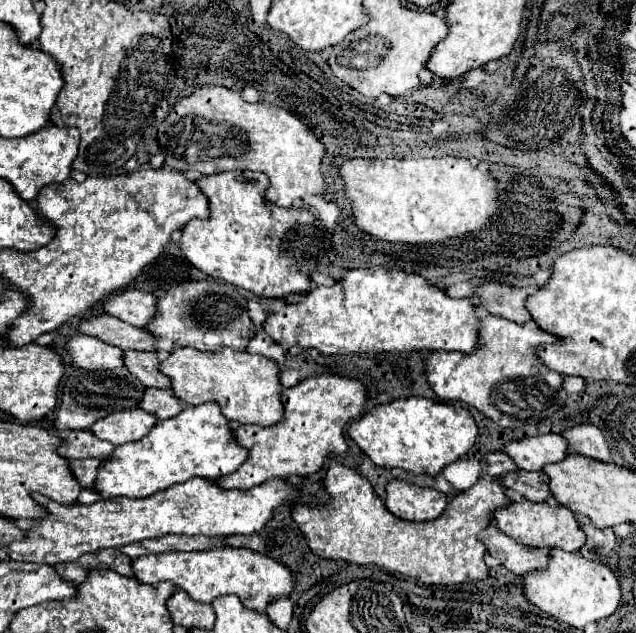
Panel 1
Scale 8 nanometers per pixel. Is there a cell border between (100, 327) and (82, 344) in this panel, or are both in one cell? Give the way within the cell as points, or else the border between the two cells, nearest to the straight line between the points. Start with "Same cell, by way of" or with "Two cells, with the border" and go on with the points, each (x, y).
Two cells, with the border (78, 332), (84, 335), (89, 335), (90, 337), (97, 337), (98, 339), (104, 340), (106, 343), (111, 343), (116, 347), (121, 347), (125, 352)

